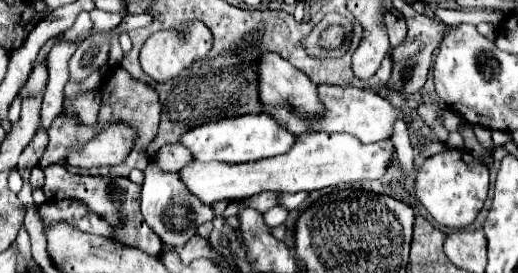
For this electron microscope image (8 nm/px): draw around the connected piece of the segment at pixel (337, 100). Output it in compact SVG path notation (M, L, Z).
M319 85L319 99L325 105L325 113L319 119L301 119L299 115L287 111L287 107L269 107L263 105L265 113L271 113L275 119L285 123L293 133L307 133L307 131L325 131L325 133L349 133L363 143L375 143L393 135L393 123L397 119L411 125L413 117L405 111L393 107L385 97L373 93L371 89L359 87L337 87L337 85Z

